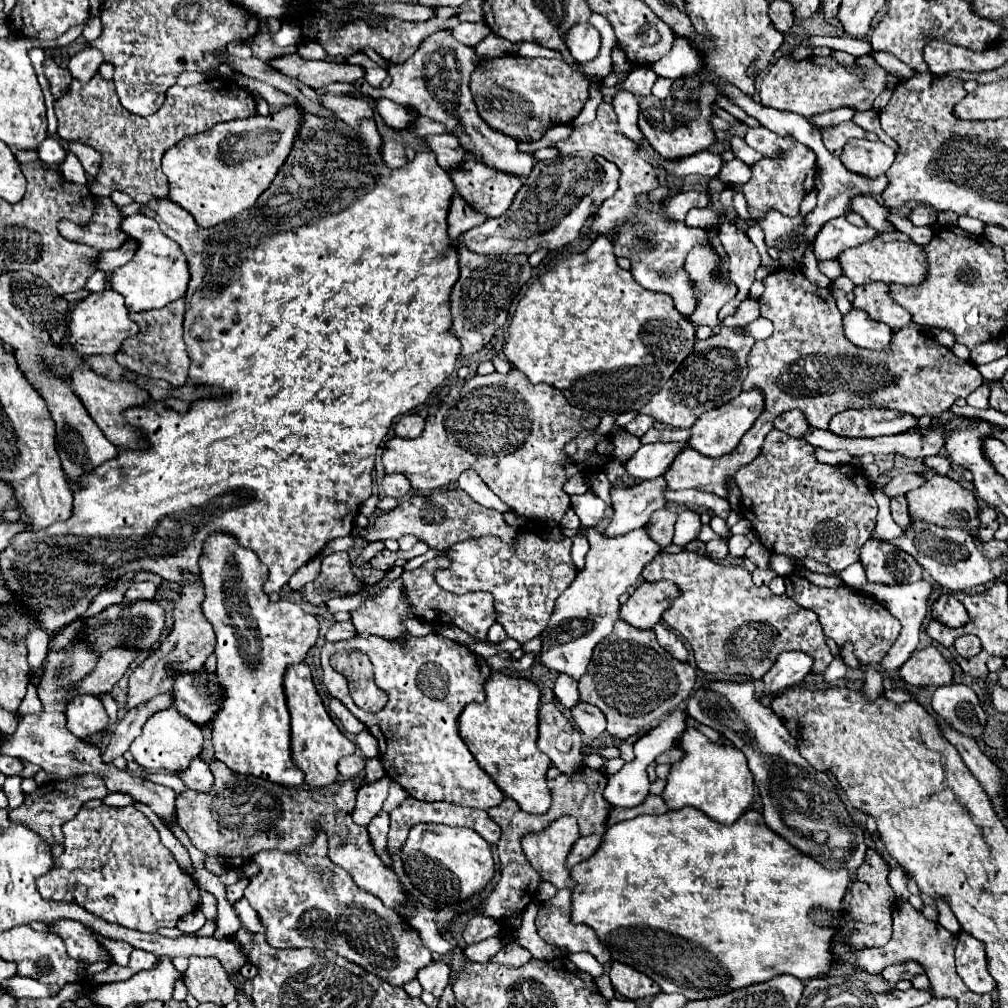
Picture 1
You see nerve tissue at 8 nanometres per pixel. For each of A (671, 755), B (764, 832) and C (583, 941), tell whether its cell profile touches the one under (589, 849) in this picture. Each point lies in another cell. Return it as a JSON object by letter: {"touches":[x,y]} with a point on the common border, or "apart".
{"A":"apart","B":{"touches":[591,855]},"C":"apart"}

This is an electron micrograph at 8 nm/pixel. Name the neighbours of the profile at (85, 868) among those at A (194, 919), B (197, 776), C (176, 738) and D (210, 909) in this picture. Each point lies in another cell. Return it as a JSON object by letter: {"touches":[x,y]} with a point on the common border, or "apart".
{"A":{"touches":[185,915]},"B":"apart","C":"apart","D":{"touches":[199,898]}}

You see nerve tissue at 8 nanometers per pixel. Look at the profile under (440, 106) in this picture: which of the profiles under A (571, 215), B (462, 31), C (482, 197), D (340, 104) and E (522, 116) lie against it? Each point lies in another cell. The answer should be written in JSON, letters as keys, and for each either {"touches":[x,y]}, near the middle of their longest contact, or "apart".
{"A":{"touches":[531,170]},"B":{"touches":[460,40]},"C":{"touches":[493,168]},"D":{"touches":[365,96]},"E":{"touches":[478,110]}}

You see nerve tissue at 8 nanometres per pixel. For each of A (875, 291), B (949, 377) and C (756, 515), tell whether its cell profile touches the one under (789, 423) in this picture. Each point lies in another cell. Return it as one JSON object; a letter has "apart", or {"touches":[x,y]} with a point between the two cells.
{"A":"apart","B":{"touches":[788,410]},"C":{"touches":[787,434]}}

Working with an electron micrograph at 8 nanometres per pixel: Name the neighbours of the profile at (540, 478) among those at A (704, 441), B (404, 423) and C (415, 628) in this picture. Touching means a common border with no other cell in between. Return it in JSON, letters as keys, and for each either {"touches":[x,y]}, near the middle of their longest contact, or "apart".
{"A":"apart","B":{"touches":[415,437]},"C":"apart"}

